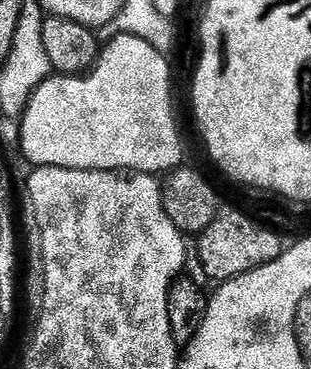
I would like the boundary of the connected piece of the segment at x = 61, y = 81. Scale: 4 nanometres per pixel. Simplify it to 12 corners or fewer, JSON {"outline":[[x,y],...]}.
{"outline":[[122,34],[19,116],[37,167],[171,173],[165,52]]}

